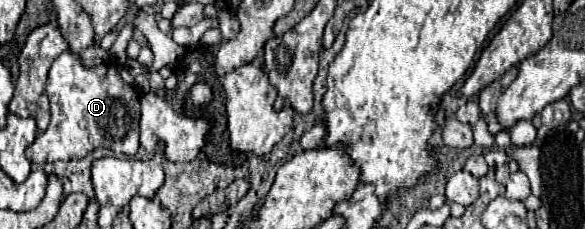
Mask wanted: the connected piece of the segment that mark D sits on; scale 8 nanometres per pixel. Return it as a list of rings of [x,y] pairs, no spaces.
[[[64,52],[58,56],[48,72],[48,94],[52,120],[46,132],[36,137],[35,141],[26,148],[26,156],[30,162],[56,162],[56,160],[72,160],[84,158],[96,148],[110,148],[114,152],[122,152],[126,156],[134,156],[140,148],[138,144],[138,122],[140,122],[140,96],[130,84],[126,84],[120,76],[122,66],[114,62],[102,62],[100,66],[88,68],[80,62],[80,54]]]

